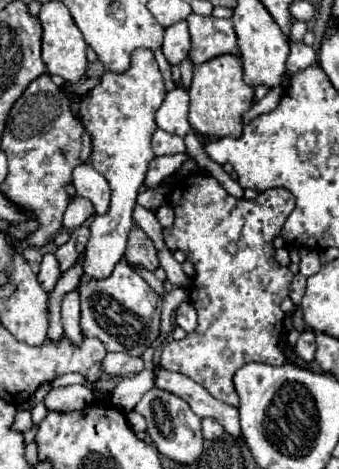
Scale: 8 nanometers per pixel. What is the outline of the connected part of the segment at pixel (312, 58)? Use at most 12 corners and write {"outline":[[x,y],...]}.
{"outline":[[290,42],[288,74],[318,66],[318,56],[304,42]]}

